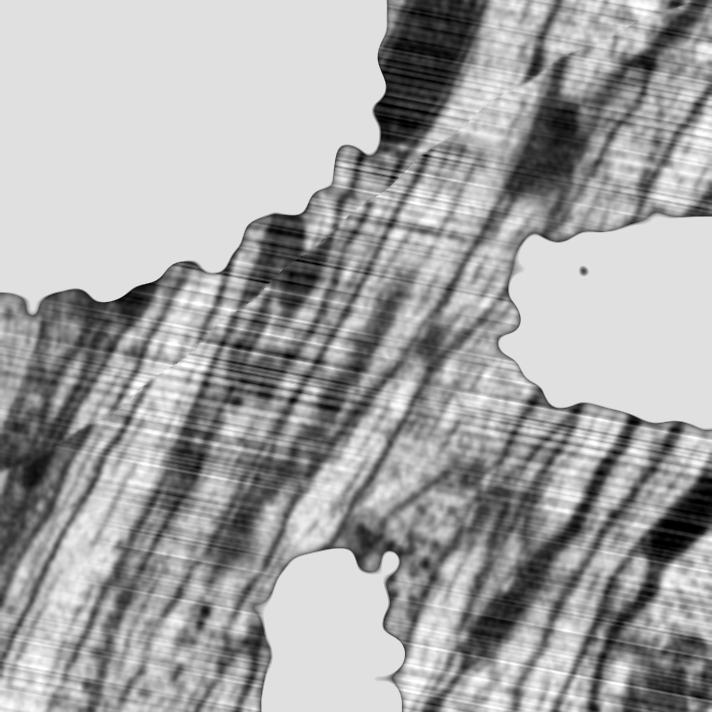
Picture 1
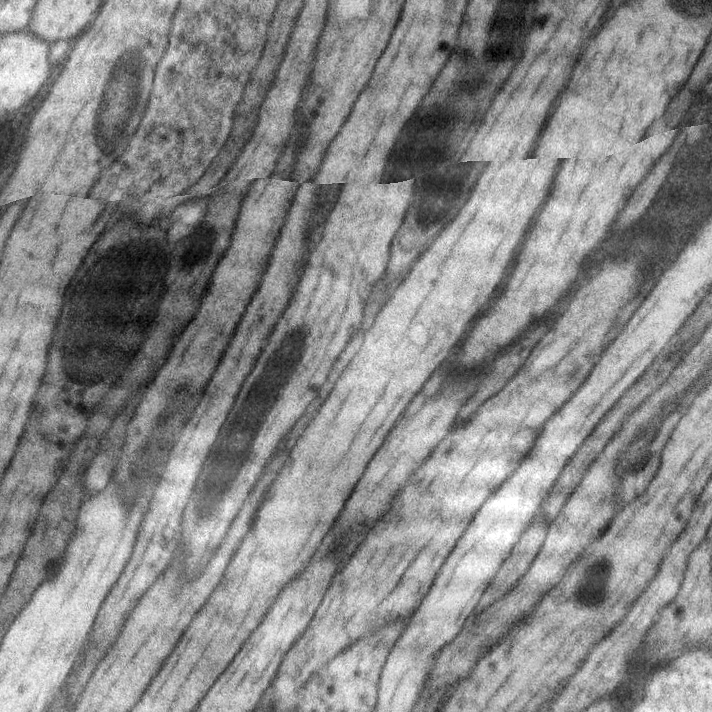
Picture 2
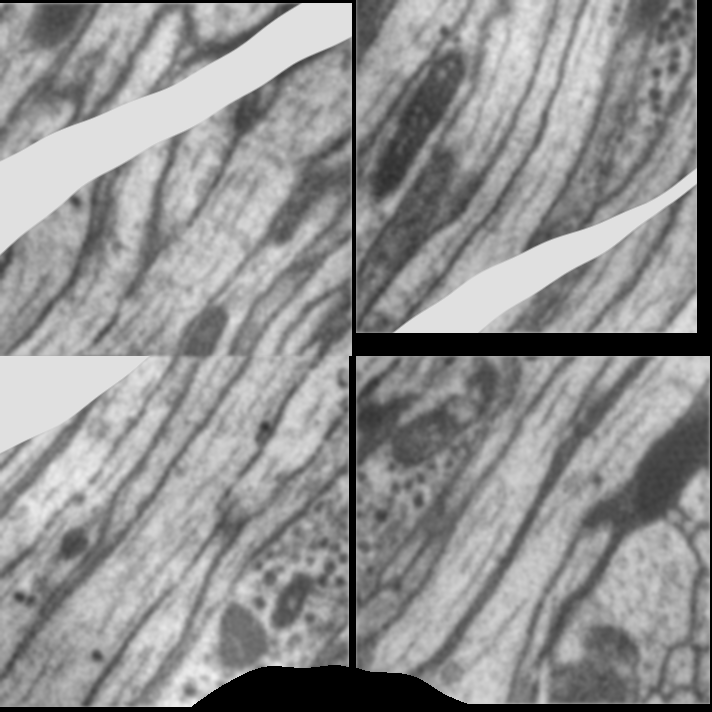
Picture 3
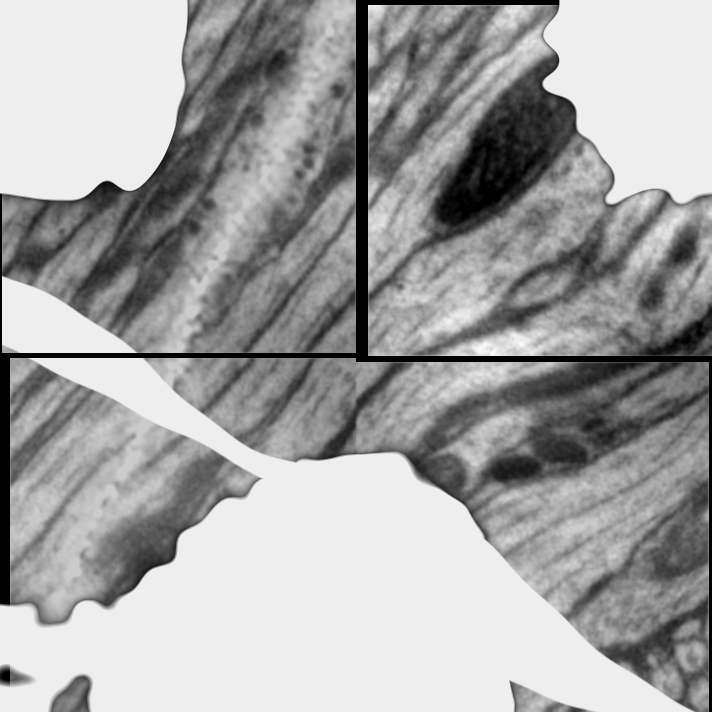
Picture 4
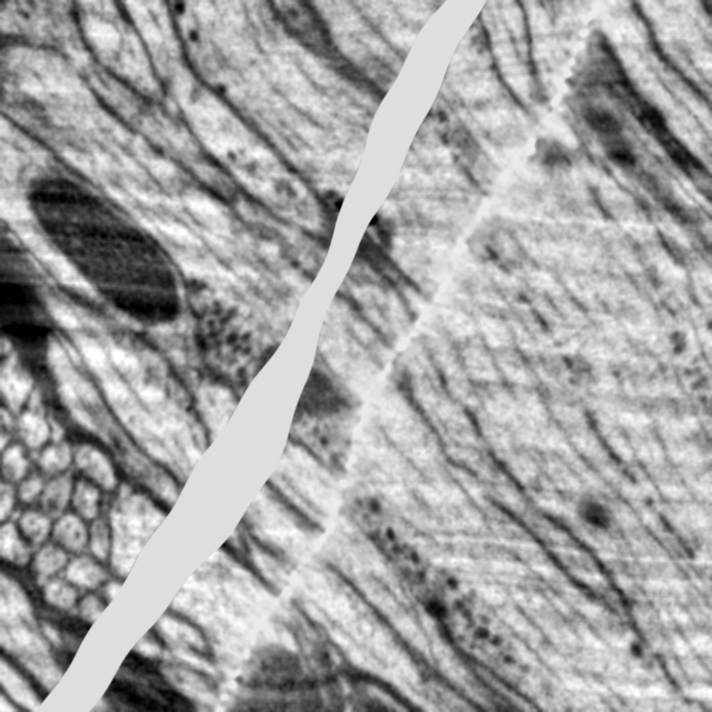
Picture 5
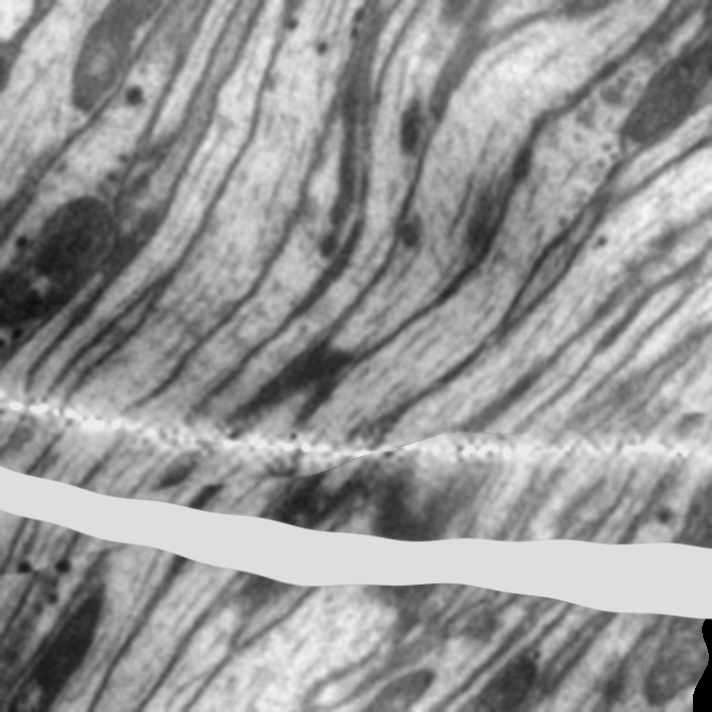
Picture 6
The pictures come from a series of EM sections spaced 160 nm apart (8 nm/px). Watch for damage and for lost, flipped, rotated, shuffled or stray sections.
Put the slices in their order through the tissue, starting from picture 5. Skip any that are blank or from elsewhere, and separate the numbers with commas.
5, 3, 1, 2, 6, 4

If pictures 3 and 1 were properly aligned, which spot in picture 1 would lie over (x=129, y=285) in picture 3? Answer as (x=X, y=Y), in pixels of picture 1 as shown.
(x=502, y=258)

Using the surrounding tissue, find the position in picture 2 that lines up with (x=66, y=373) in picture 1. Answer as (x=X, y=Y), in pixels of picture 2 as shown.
(x=71, y=407)

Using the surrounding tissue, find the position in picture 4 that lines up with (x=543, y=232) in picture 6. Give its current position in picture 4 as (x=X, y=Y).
(x=588, y=172)

